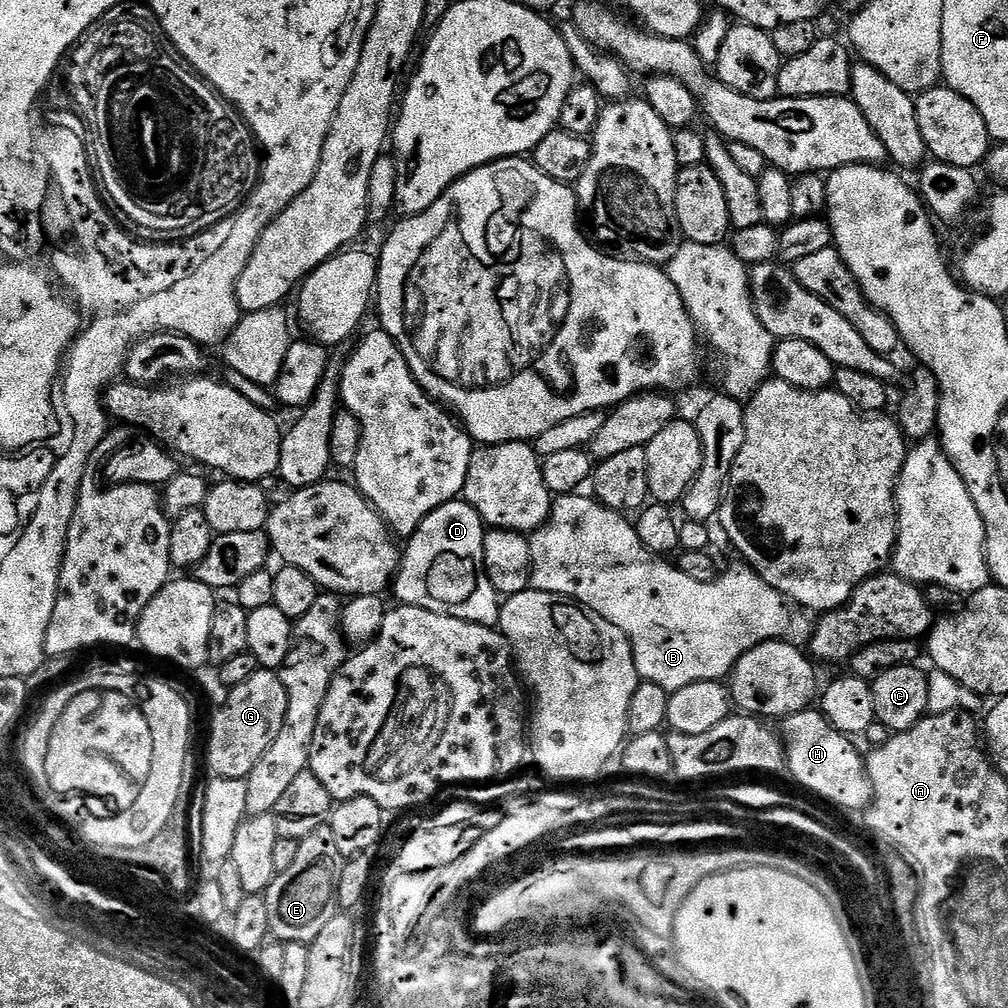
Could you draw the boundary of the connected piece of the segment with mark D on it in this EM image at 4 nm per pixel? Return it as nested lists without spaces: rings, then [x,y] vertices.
[[[463,498],[451,500],[433,510],[420,524],[420,529],[413,536],[407,537],[406,548],[398,573],[399,579],[428,580],[431,576],[440,576],[440,604],[438,610],[447,616],[462,618],[466,622],[481,624],[487,628],[496,628],[500,623],[500,605],[502,597],[490,586],[490,578],[486,578],[484,565],[484,534],[486,525],[484,519]]]

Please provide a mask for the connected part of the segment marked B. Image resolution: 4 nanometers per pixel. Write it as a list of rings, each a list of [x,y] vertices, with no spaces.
[[[569,494],[555,497],[552,501],[552,513],[548,515],[548,521],[535,532],[531,533],[532,541],[532,582],[531,587],[537,592],[549,592],[565,596],[571,600],[577,600],[580,604],[585,604],[590,610],[602,614],[615,628],[630,642],[636,672],[643,682],[654,682],[654,686],[662,686],[670,694],[682,690],[682,686],[690,686],[690,682],[706,682],[707,680],[723,681],[725,677],[735,668],[736,663],[754,646],[758,646],[764,640],[778,640],[785,635],[788,628],[788,608],[785,597],[781,596],[774,586],[770,586],[760,577],[747,563],[739,562],[733,568],[728,568],[719,573],[716,579],[710,582],[698,582],[694,578],[689,578],[682,574],[682,570],[675,563],[669,562],[663,556],[655,556],[646,546],[642,546],[642,538],[638,538],[635,523],[627,515],[610,510],[605,504],[591,495]]]

